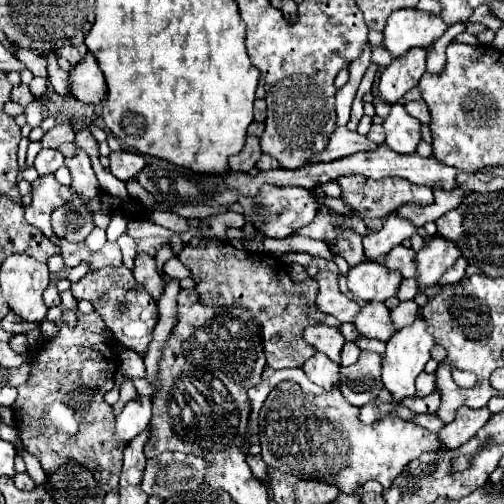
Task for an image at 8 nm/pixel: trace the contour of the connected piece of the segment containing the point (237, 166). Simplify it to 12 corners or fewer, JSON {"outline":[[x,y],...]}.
{"outline":[[247,135],[244,150],[230,158],[230,170],[247,173],[260,156],[259,138]]}

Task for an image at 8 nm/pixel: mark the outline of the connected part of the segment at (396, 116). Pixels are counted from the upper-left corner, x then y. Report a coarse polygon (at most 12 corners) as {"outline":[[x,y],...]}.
{"outline":[[392,104],[384,122],[386,144],[414,154],[422,142],[420,122]]}

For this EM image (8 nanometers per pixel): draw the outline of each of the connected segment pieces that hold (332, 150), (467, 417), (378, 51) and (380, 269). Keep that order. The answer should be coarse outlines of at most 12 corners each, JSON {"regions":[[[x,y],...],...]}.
{"regions":[[[338,128],[328,148],[310,162],[326,162],[374,150],[368,136]],[[458,408],[440,430],[448,449],[460,448],[486,424],[488,408]],[[372,47],[372,63],[387,67],[392,57],[384,47]],[[382,262],[348,272],[354,296],[384,302],[398,292],[400,272]]]}

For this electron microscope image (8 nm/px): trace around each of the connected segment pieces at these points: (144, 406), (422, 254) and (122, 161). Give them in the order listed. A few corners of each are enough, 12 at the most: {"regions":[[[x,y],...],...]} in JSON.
{"regions":[[[136,396],[116,418],[116,436],[130,442],[150,424],[152,400]],[[434,234],[418,252],[418,292],[436,286],[460,256]],[[110,152],[110,172],[120,180],[134,178],[146,166],[144,156]]]}

